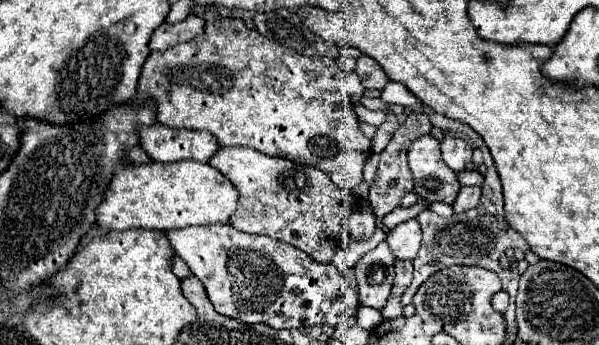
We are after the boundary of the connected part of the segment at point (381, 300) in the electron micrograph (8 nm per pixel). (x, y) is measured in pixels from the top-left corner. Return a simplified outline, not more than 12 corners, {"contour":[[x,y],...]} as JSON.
{"contour":[[387,241],[357,261],[361,305],[385,307],[395,277]]}

